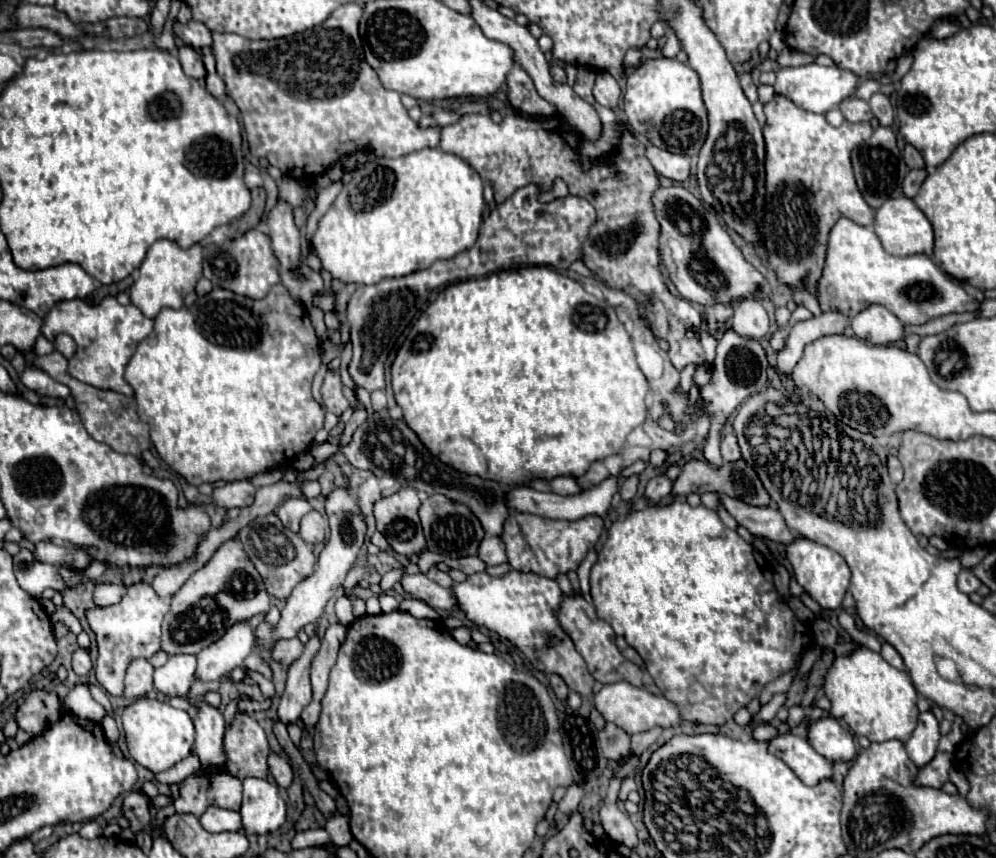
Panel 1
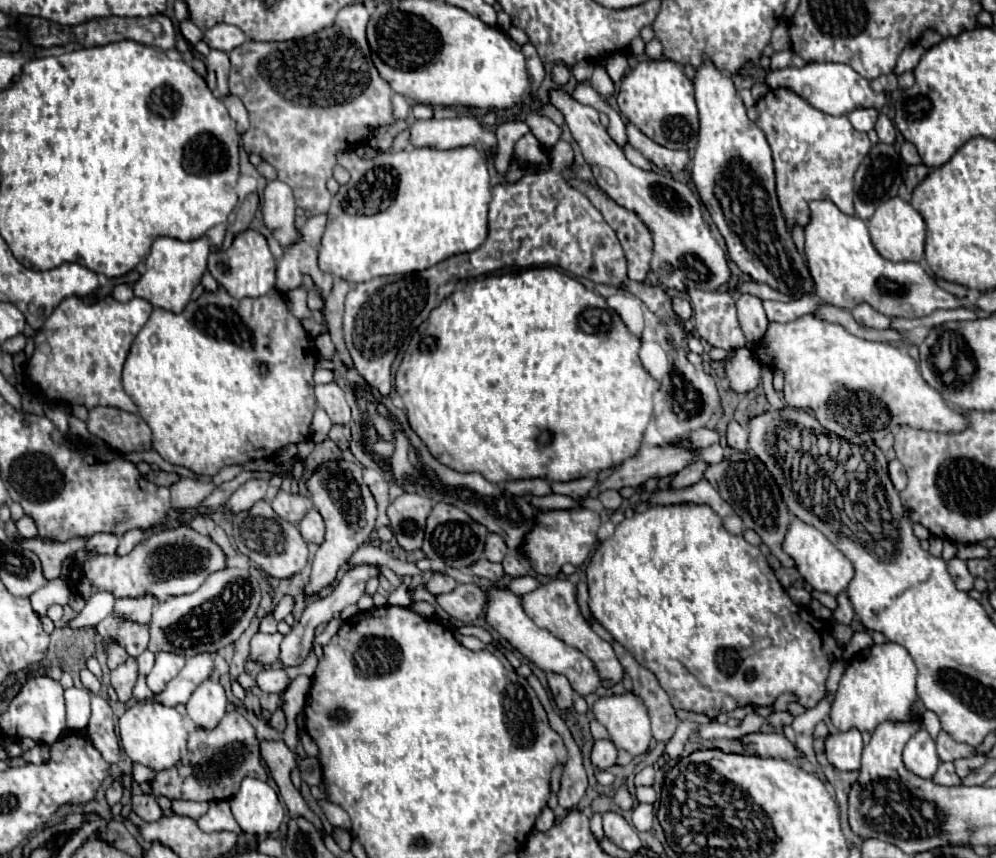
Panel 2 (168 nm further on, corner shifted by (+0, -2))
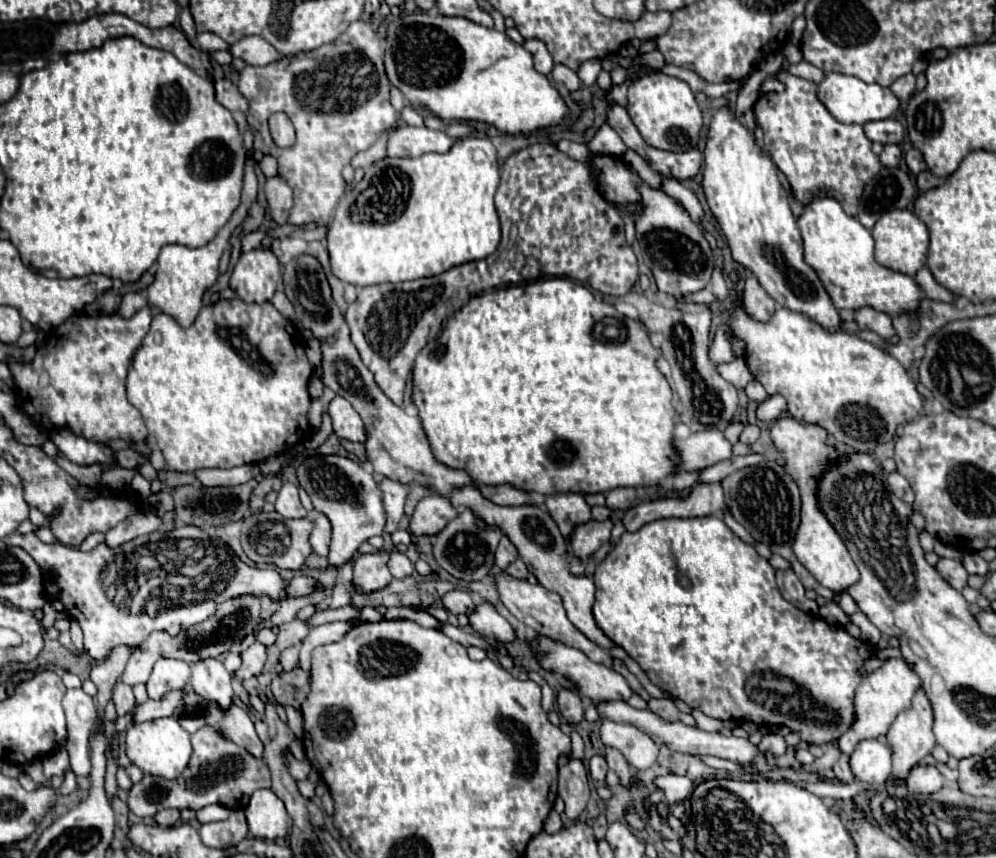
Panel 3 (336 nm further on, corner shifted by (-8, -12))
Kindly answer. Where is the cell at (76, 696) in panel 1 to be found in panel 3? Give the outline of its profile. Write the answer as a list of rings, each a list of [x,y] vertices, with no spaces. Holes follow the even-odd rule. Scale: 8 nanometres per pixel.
[[[81,688],[67,690],[63,696],[63,710],[67,716],[67,752],[71,758],[71,766],[75,776],[89,778],[89,730],[95,722],[95,706],[89,694]]]

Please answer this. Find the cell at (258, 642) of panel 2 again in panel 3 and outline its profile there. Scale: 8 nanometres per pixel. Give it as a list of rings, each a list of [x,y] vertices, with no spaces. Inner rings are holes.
[[[261,642],[251,644],[245,652],[241,652],[241,668],[233,672],[233,678],[257,676],[263,670],[265,660],[267,660],[267,648]]]

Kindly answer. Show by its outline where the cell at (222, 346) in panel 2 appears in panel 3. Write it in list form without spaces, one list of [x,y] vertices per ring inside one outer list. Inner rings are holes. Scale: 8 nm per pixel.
[[[239,298],[219,300],[211,306],[203,306],[197,320],[189,328],[181,328],[177,324],[177,320],[169,314],[159,312],[159,314],[153,316],[151,328],[149,328],[147,336],[143,338],[139,350],[135,352],[131,372],[127,374],[127,398],[141,412],[141,416],[145,420],[145,426],[149,430],[149,440],[151,440],[151,434],[155,436],[155,444],[163,452],[167,468],[171,468],[175,472],[195,472],[199,468],[233,468],[233,466],[241,466],[241,464],[249,464],[249,462],[261,462],[269,456],[285,454],[295,444],[303,442],[309,436],[311,426],[309,426],[309,420],[307,420],[307,410],[311,406],[311,398],[307,394],[307,380],[309,380],[311,372],[313,370],[311,370],[309,360],[305,356],[303,336],[269,302],[265,302],[265,304],[247,304]]]

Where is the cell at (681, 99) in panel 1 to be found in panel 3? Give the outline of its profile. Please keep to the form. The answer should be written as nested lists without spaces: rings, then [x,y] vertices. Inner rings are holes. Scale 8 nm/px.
[[[661,72],[647,74],[629,84],[627,100],[627,112],[649,146],[671,152],[687,152],[697,148],[703,118],[701,108],[697,106],[695,96],[685,82]]]

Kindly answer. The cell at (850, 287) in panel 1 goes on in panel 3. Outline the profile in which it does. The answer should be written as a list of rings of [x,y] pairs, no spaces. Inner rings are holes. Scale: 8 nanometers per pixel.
[[[815,198],[805,204],[801,216],[797,218],[797,226],[803,236],[805,262],[817,272],[837,310],[871,306],[887,314],[899,314],[919,308],[923,292],[917,282],[911,276],[881,266],[873,258],[871,232],[863,228],[857,218],[845,214],[835,198]]]

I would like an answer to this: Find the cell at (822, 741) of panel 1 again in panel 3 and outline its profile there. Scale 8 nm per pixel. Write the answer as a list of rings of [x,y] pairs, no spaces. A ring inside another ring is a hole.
[[[863,740],[851,754],[855,778],[869,784],[885,784],[891,778],[891,748],[877,740]]]

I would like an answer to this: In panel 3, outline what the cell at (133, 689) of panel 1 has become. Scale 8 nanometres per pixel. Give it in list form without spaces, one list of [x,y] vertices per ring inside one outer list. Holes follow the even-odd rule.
[[[119,680],[113,688],[113,702],[115,702],[115,708],[117,708],[117,716],[131,712],[135,708],[135,696],[133,696],[131,686],[127,686]]]

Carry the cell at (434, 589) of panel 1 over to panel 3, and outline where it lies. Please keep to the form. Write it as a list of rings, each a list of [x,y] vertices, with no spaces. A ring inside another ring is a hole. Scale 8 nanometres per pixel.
[[[489,602],[477,604],[477,608],[469,614],[469,622],[483,638],[489,638],[491,642],[511,644],[515,640],[515,630],[511,624]]]

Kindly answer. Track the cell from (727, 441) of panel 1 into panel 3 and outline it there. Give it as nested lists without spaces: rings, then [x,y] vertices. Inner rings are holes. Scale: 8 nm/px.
[[[747,424],[745,430],[743,430],[741,436],[739,436],[739,440],[741,440],[743,444],[753,444],[757,438],[759,438],[759,426],[755,426],[755,424]]]

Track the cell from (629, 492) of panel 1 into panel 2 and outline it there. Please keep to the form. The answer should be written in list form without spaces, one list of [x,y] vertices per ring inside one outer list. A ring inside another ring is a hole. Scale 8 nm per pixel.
[[[605,490],[603,494],[599,494],[599,500],[607,510],[617,510],[623,502],[623,496],[617,490]]]

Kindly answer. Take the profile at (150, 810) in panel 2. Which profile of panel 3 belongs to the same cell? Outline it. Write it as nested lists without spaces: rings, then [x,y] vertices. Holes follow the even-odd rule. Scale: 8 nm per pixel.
[[[169,808],[169,810],[161,810],[161,812],[157,812],[155,820],[157,820],[157,824],[159,824],[159,826],[175,826],[175,824],[181,820],[181,816],[179,816],[179,814],[181,814],[179,810]]]

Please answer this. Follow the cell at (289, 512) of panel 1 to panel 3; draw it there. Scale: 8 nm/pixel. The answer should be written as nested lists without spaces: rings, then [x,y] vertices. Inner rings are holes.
[[[285,482],[277,494],[277,500],[275,500],[275,510],[285,516],[285,518],[305,518],[307,512],[305,508],[301,506],[301,500],[299,500],[299,488],[291,482]]]

